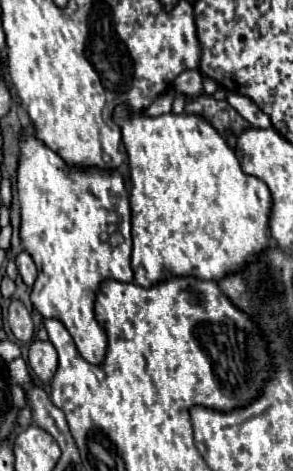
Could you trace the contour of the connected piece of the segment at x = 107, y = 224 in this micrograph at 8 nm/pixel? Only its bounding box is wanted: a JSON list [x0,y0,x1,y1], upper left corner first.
[17,130,133,364]

